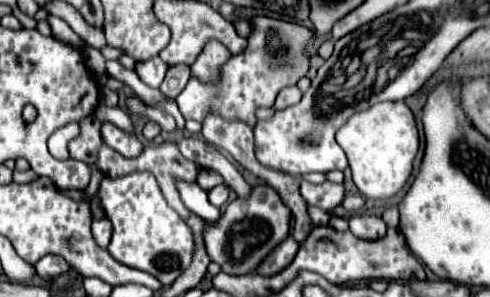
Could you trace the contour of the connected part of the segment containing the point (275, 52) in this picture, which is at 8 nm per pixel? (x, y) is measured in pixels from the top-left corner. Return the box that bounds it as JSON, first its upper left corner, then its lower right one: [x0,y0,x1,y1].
[177,16,311,126]

